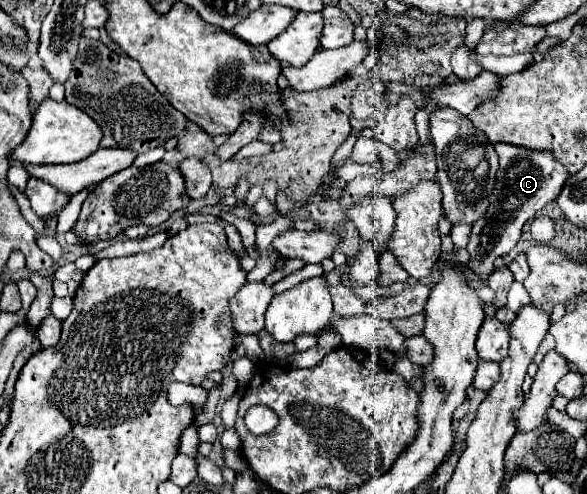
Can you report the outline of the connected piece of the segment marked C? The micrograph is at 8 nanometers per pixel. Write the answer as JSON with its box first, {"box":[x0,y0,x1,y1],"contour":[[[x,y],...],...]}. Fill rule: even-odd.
{"box":[465,144,569,284],"contour":[[[495,144],[495,152],[499,156],[499,170],[497,170],[497,182],[491,194],[491,206],[485,218],[479,218],[469,236],[467,252],[469,262],[465,268],[479,276],[481,282],[487,284],[487,276],[495,272],[495,260],[499,256],[505,256],[513,250],[521,236],[521,228],[525,222],[535,218],[535,214],[551,200],[555,200],[569,178],[567,170],[553,160],[551,152],[533,152],[527,148],[511,146],[511,144]]]}

